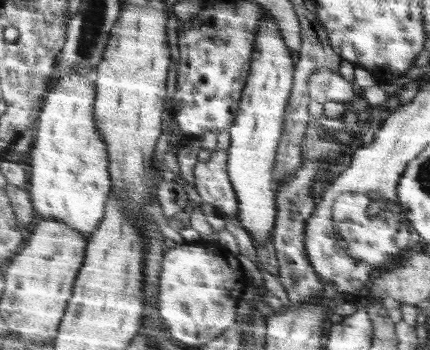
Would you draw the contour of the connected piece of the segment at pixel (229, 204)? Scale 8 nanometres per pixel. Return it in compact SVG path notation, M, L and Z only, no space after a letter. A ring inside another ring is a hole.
M214 150L206 163L199 162L193 170L201 202L208 202L224 216L235 217L238 199L227 171L227 150Z

